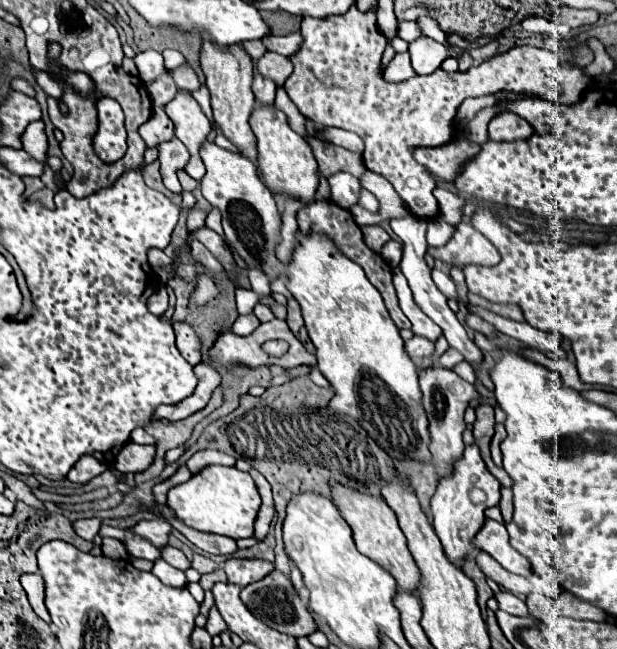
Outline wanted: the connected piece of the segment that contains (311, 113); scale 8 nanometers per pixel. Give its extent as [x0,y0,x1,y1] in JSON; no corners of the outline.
[285,4,595,218]

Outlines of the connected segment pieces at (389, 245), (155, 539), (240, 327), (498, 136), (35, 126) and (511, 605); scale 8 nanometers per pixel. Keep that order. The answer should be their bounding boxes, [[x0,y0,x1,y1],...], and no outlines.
[[381,240,401,268],[139,520,171,548],[233,314,259,334],[489,112,533,140],[21,120,47,162],[495,592,529,616]]

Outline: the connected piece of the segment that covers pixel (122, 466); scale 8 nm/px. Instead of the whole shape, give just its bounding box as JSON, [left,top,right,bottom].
[115,442,155,474]

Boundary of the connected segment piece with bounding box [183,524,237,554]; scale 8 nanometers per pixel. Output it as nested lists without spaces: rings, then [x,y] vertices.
[[[183,524],[183,534],[191,544],[197,548],[209,552],[209,554],[233,554],[237,550],[237,542],[229,536],[219,536],[219,534],[201,534]]]

